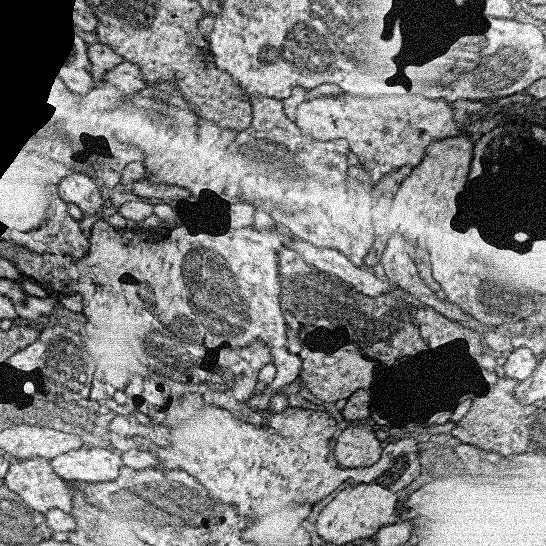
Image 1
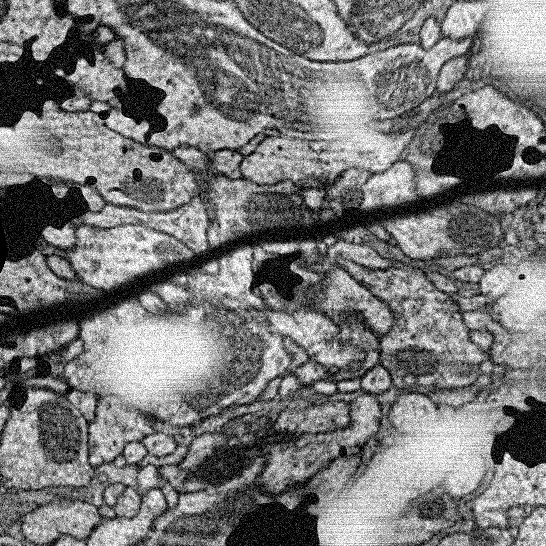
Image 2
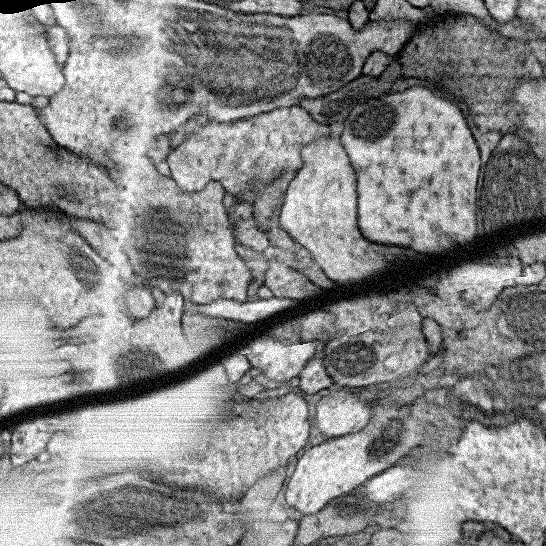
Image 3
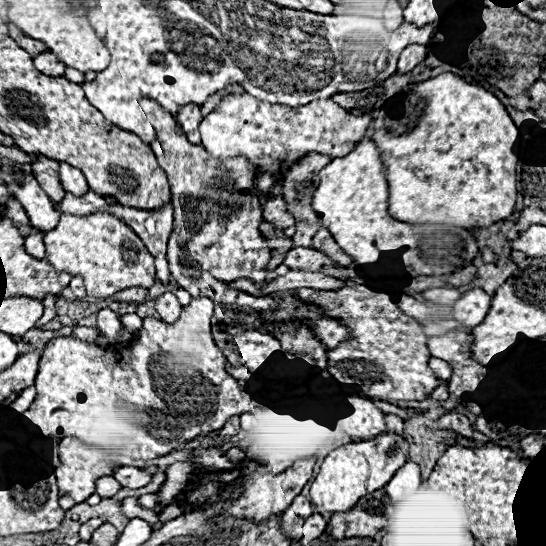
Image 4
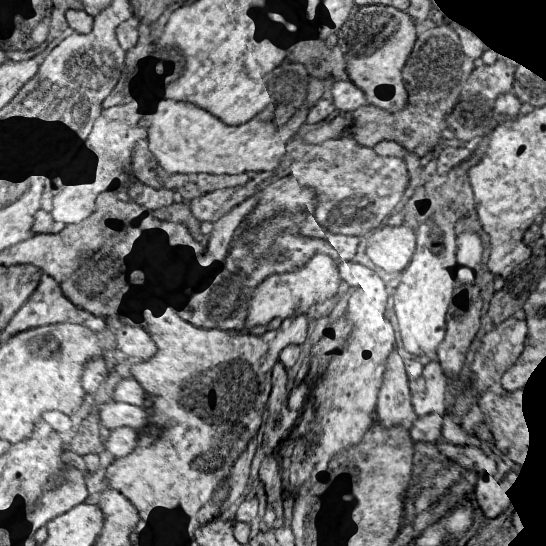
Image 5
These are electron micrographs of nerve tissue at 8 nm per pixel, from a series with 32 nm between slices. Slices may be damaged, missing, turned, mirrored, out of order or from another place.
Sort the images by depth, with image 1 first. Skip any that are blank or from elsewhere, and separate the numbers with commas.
1, 3, 5, 4, 2

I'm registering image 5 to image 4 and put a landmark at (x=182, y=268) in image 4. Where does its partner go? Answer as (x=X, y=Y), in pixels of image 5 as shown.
(x=101, y=298)

